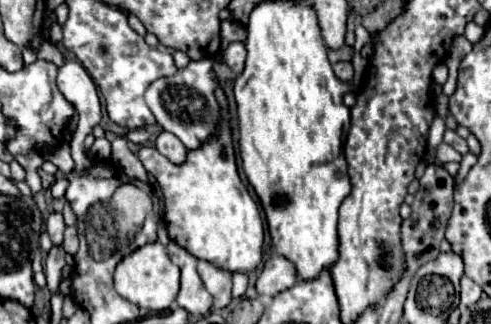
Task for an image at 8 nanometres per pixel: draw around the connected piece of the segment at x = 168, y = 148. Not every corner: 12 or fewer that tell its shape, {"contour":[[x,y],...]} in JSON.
{"contour":[[161,133],[155,147],[171,163],[181,165],[187,159],[187,149],[173,137]]}

